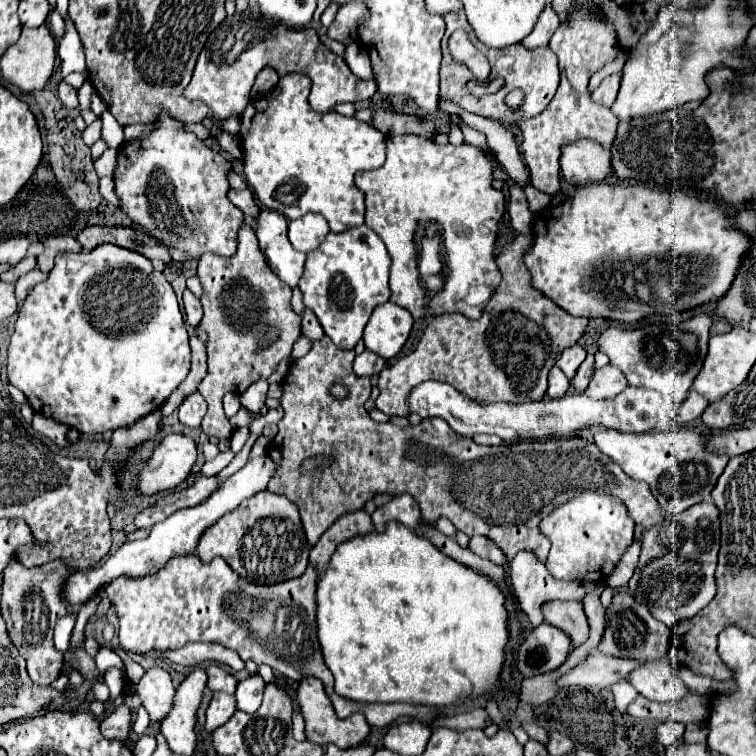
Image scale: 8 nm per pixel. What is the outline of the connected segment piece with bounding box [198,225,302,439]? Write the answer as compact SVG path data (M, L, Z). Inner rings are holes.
M248 225L238 233L238 253L234 257L218 257L212 253L200 257L198 277L204 289L200 297L204 317L198 329L208 333L208 375L198 385L198 391L208 403L202 431L208 437L228 439L232 435L232 425L224 415L222 395L226 391L242 393L250 383L268 379L278 363L290 357L296 339L302 335L302 317L292 311L292 289L272 273L258 247L254 229ZM242 323L246 325L246 341L242 339ZM270 327L278 331L278 337L270 345L262 345Z

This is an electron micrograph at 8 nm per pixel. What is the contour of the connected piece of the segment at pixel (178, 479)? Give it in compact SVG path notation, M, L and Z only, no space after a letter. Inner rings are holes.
M166 435L156 447L150 463L138 479L138 489L146 495L168 491L180 485L196 461L196 443L186 435Z

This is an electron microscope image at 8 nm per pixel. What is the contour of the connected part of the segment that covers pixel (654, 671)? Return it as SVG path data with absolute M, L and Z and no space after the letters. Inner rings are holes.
M670 657L642 663L636 671L632 671L630 683L640 695L658 703L678 703L690 695L690 689L674 673L674 661Z

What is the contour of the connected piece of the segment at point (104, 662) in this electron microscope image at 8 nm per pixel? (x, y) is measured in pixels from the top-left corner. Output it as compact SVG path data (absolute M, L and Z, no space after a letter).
M100 647L100 651L98 651L98 655L94 657L94 661L96 661L96 667L98 667L100 673L106 673L110 667L124 669L122 659L120 659L110 647Z

